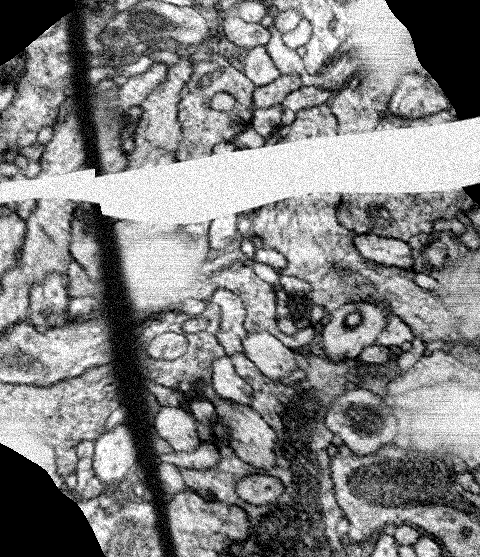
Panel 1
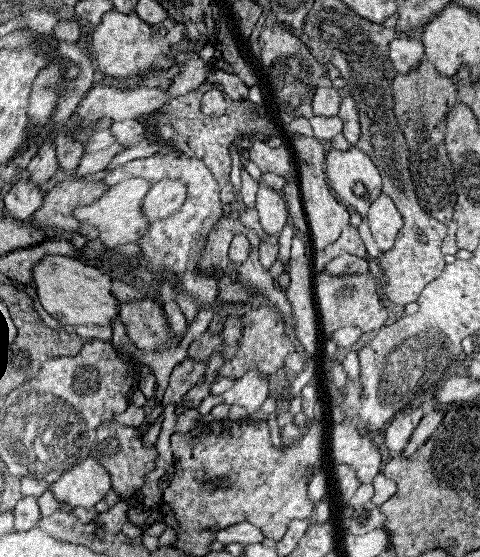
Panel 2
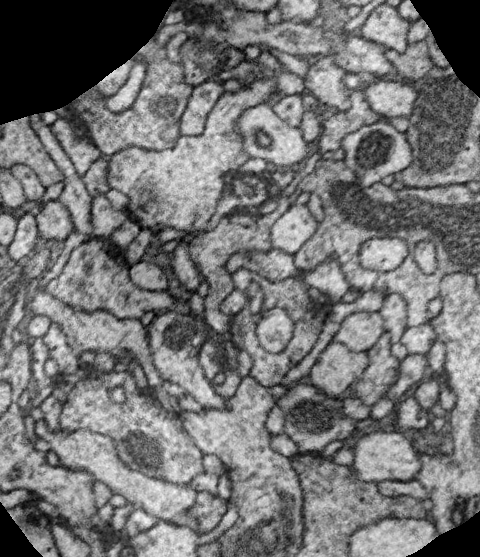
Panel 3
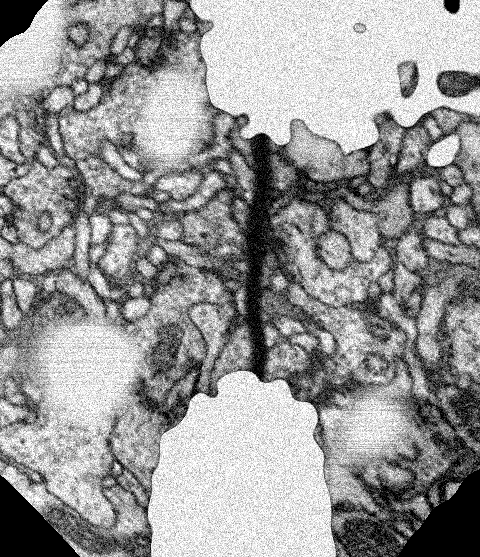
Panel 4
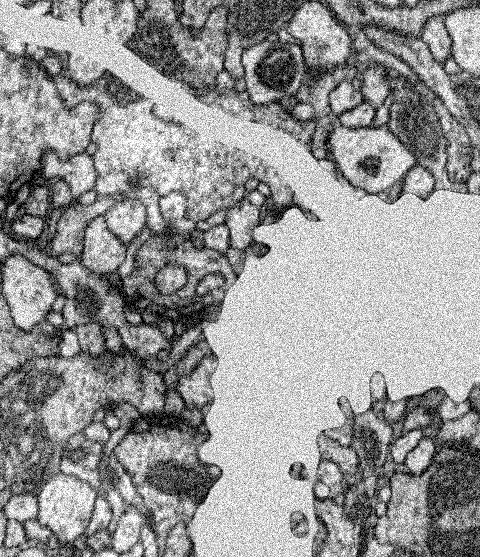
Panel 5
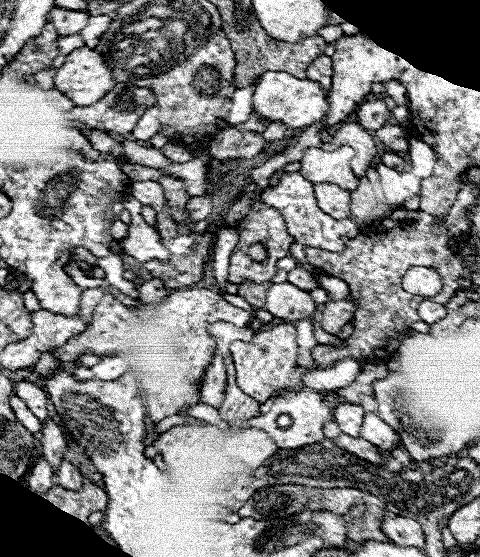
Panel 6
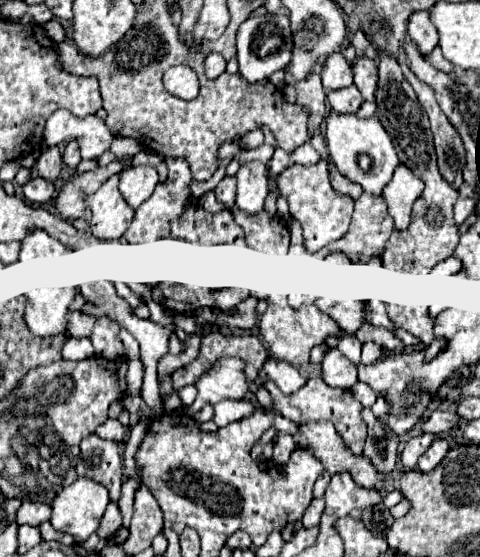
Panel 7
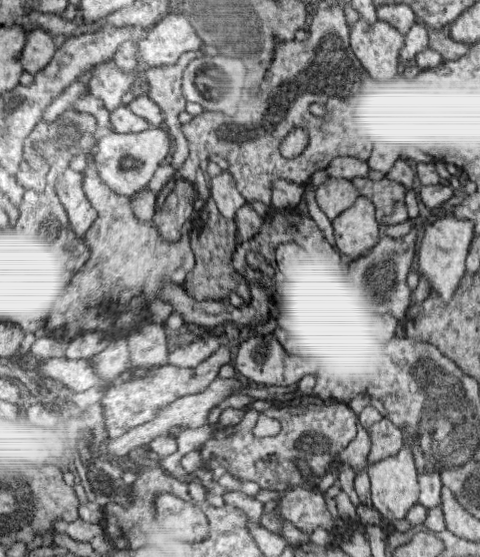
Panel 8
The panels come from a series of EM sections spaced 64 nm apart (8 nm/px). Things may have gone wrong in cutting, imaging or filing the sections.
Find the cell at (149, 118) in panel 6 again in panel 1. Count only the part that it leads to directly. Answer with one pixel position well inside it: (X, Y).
(81, 283)

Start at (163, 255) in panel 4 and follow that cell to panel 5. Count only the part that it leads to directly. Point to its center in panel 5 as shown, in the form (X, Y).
(162, 452)

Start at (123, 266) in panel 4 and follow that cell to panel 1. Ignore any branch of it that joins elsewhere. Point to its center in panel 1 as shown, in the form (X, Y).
(204, 127)

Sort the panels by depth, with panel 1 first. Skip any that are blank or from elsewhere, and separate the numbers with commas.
1, 3, 8, 5, 7, 6, 2, 4

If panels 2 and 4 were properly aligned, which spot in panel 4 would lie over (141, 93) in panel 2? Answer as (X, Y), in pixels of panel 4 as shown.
(437, 318)

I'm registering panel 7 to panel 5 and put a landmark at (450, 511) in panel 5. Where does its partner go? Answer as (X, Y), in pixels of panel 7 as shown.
(464, 512)

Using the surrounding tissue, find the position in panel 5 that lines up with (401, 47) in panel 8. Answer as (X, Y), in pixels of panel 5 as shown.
(81, 18)

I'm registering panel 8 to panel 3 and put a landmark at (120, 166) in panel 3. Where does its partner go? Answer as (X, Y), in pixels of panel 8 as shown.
(53, 327)

